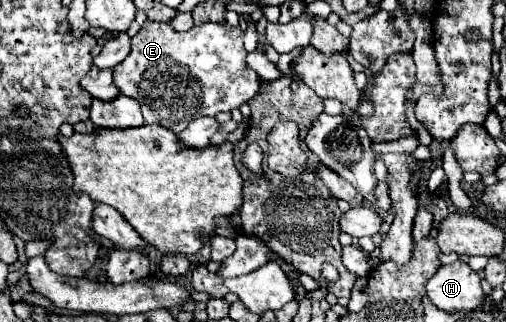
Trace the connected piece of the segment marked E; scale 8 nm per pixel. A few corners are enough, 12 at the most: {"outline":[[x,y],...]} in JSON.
{"outline":[[143,23],[113,69],[181,133],[253,99],[243,29]]}

